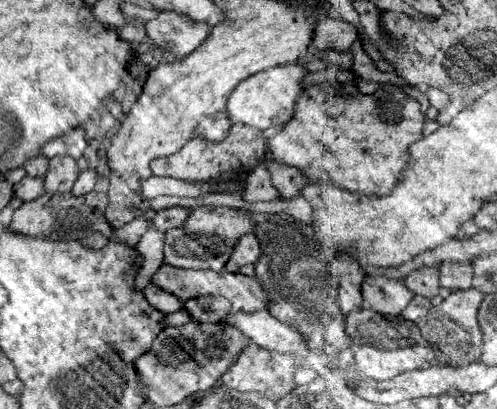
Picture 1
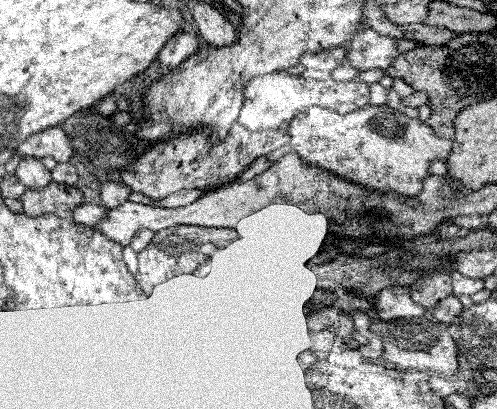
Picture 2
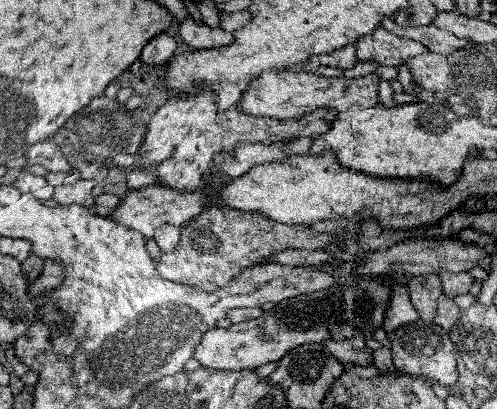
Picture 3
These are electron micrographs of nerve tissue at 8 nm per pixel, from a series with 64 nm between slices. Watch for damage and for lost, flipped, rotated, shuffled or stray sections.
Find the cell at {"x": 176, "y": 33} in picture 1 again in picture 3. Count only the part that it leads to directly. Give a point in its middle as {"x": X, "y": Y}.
{"x": 160, "y": 50}

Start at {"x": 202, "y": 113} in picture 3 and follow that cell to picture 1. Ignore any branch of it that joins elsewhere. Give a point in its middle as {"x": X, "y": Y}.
{"x": 241, "y": 151}

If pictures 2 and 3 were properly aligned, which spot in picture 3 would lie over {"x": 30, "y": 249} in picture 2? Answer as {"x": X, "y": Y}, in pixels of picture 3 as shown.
{"x": 53, "y": 233}

